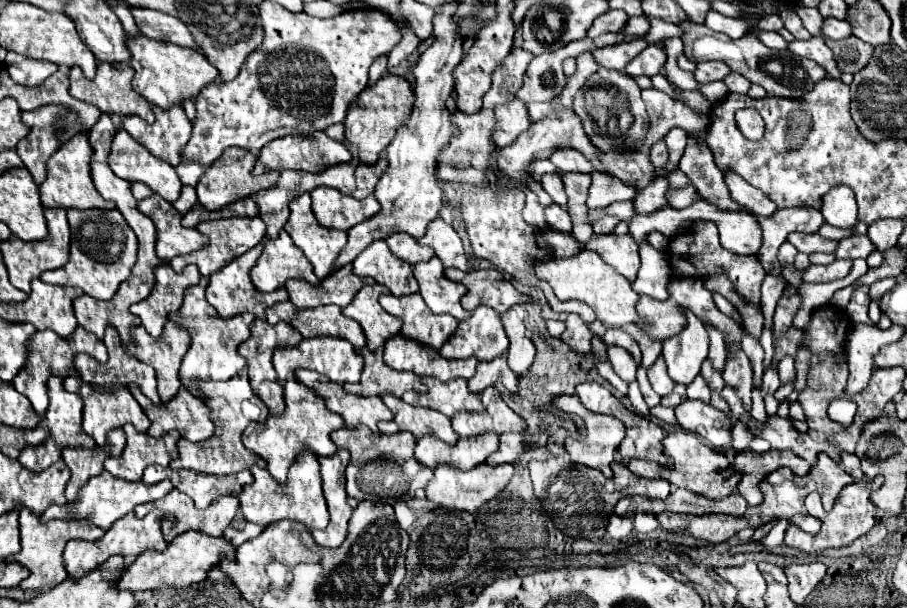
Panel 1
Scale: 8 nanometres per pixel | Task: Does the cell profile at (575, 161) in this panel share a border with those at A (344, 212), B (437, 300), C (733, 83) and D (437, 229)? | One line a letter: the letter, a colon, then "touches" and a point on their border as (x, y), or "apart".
A: apart
B: apart
C: apart
D: apart

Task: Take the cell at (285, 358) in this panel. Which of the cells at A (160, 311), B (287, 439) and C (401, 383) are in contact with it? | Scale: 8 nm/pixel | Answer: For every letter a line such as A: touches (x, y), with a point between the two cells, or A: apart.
A: apart
B: touches (286, 376)
C: touches (360, 372)

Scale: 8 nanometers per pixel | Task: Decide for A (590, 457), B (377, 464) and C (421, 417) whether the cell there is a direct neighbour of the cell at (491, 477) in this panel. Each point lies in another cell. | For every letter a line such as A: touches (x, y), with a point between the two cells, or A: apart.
A: apart
B: touches (430, 480)
C: apart

